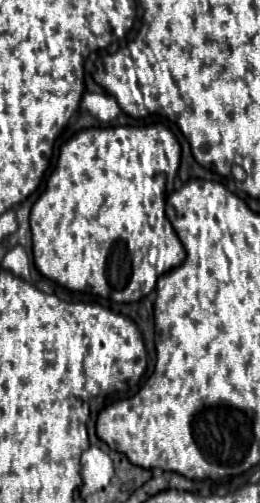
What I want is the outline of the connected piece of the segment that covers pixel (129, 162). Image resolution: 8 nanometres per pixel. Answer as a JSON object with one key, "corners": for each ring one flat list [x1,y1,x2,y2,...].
{"corners":[[162,123,86,129,64,143,56,169,46,181,46,191,30,213,34,263,38,271,70,291,108,297,116,303,134,303,152,293,158,277,182,265,186,257,182,243,164,213,166,197,174,191,178,165,180,145,172,131]]}

